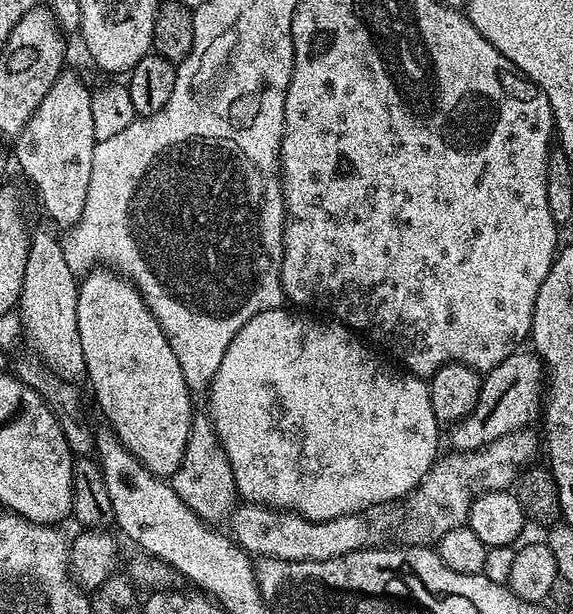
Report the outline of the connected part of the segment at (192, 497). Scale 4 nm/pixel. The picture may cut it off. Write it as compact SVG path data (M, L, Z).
M205 414L194 415L193 426L189 434L189 442L185 447L185 457L181 460L179 477L181 482L177 484L181 498L193 510L205 517L208 521L228 521L235 511L233 499L238 499L237 483L233 477L233 471L229 460L225 457L225 449L221 446L221 440L214 431L212 419Z

